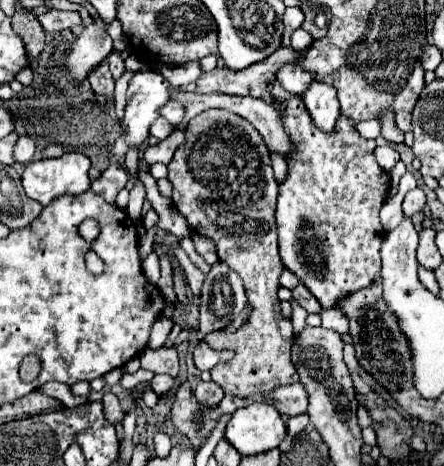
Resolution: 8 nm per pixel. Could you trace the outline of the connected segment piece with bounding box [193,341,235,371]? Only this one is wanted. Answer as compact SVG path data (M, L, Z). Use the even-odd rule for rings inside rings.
M199 341L195 351L193 351L193 361L195 361L195 367L199 371L211 371L217 363L225 363L233 357L235 353L231 349L223 349L223 351L215 351L211 349L205 341Z

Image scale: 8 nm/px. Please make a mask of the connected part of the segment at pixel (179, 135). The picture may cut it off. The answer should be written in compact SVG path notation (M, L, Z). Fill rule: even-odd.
M175 129L167 139L159 141L155 147L147 147L145 151L145 159L147 163L169 163L175 149L185 141L185 129Z

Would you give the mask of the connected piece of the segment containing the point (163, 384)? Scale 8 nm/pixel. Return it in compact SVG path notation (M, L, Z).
M157 375L157 377L153 377L153 381L151 381L151 389L153 389L157 395L167 393L171 387L173 387L173 377L171 377L171 375Z

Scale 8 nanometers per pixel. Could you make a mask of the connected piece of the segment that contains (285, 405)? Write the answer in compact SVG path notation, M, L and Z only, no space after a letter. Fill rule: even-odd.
M295 383L295 385L289 385L289 387L279 387L273 393L273 397L277 399L275 403L279 403L279 411L285 417L307 413L309 395L307 395L307 389L301 383Z

